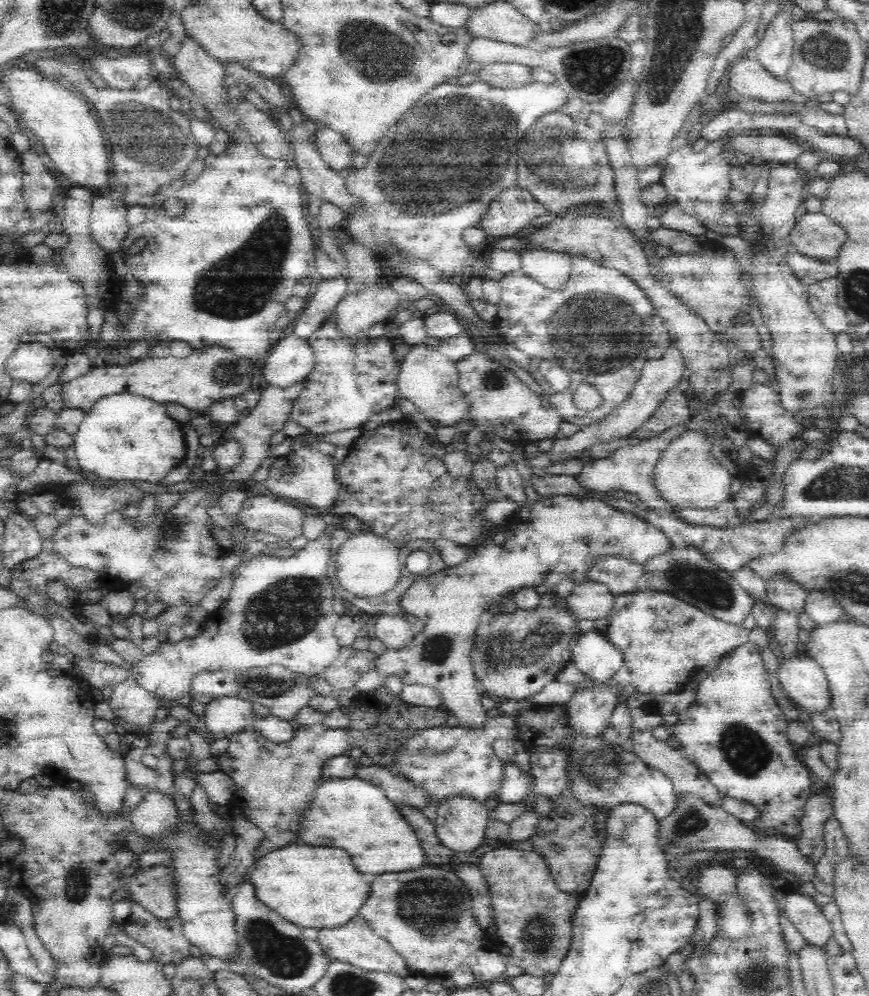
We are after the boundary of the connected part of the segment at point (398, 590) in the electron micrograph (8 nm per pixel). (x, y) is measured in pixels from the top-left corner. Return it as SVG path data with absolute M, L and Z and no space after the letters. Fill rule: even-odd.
M431 560L430 566L424 574L418 574L416 576L410 573L407 569L401 570L401 578L394 588L383 592L378 596L371 597L360 597L352 594L352 592L345 591L342 588L342 585L339 584L338 579L336 579L334 566L327 568L327 576L335 590L335 596L347 600L348 602L352 602L356 608L359 608L361 616L390 614L401 616L402 618L410 618L410 620L412 620L412 616L408 616L408 613L399 605L400 597L418 578L428 577L431 574L441 572L443 568L444 564L442 564L440 560L438 560L438 562L436 562L436 560Z

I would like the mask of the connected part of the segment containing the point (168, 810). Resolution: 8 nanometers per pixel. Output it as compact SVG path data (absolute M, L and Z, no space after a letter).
M149 789L136 809L129 812L133 831L139 836L162 840L168 829L174 828L178 812L173 798L160 789Z

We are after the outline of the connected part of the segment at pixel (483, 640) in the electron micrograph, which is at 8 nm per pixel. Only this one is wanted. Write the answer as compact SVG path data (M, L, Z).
M558 600L549 607L540 604L536 608L517 609L512 614L492 614L486 609L480 615L470 653L476 678L480 680L483 688L483 695L500 696L510 700L531 699L543 686L556 681L558 672L572 660L572 645L577 634L579 628L576 618L571 615L567 604Z

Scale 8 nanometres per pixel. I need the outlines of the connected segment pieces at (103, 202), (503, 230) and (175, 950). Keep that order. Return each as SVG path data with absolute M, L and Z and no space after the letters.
M106 196L94 197L90 216L91 236L106 252L118 252L130 225L126 221L127 207L112 202Z
M508 188L490 204L477 226L497 239L512 237L522 228L531 226L537 204L529 192Z
M132 903L132 914L124 922L123 933L146 946L152 952L152 958L163 966L172 964L178 968L191 956L190 943L183 935L178 916L160 921Z

